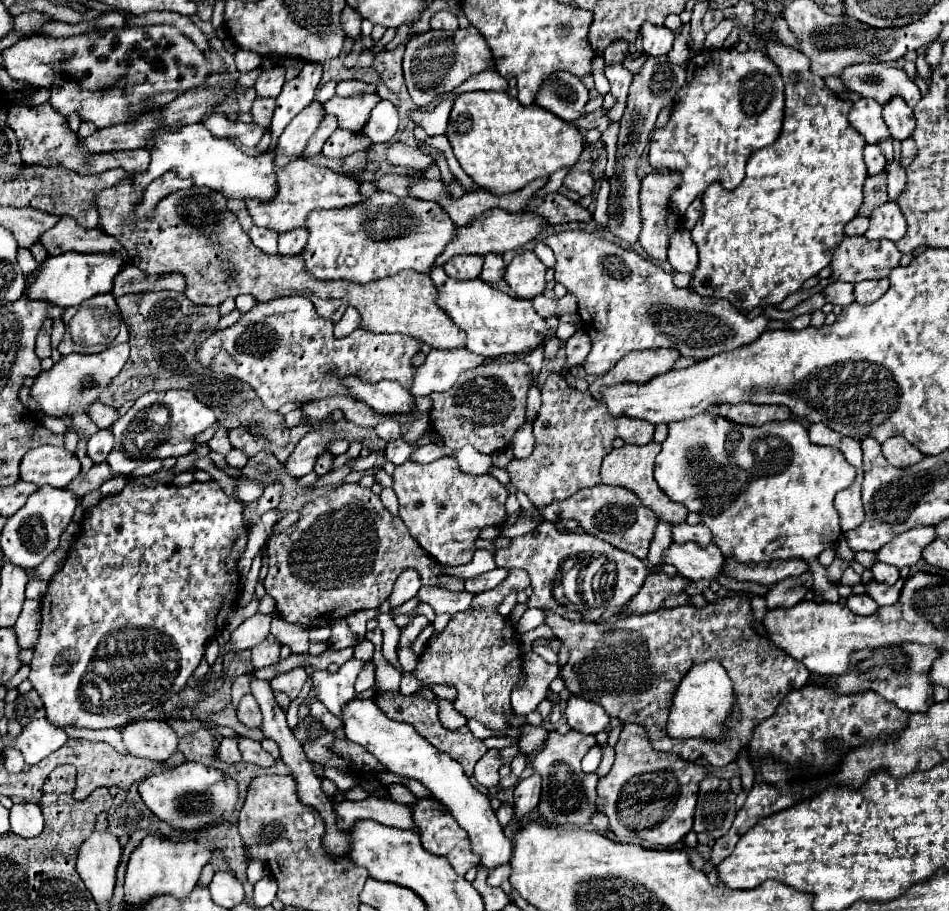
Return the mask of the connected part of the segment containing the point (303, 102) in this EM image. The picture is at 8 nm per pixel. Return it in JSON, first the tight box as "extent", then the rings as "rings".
{"extent":[270,63,322,141],"rings":[[[306,63],[298,77],[284,83],[282,93],[276,97],[276,113],[270,125],[272,141],[278,141],[286,125],[314,101],[314,91],[322,79],[322,65]]]}

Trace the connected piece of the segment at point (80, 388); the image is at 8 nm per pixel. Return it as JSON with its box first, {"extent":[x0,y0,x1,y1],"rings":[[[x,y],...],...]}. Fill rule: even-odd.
{"extent":[32,343,130,437],"rings":[[[122,343],[108,347],[106,351],[96,355],[76,355],[76,353],[66,355],[58,363],[54,363],[50,371],[44,371],[36,377],[32,385],[32,397],[42,405],[44,413],[52,417],[68,415],[72,419],[72,431],[76,431],[78,437],[82,435],[90,437],[98,431],[98,427],[88,419],[86,409],[94,399],[98,399],[100,391],[110,383],[110,379],[114,379],[122,371],[124,363],[128,361],[128,353],[130,345]]]}

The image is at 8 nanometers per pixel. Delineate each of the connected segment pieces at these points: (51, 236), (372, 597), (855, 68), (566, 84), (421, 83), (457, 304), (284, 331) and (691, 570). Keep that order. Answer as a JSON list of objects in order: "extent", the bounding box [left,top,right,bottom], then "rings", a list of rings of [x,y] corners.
[{"extent":[40,217,128,263],"rings":[[[60,217],[60,221],[42,235],[40,241],[50,255],[62,255],[66,251],[76,253],[118,253],[128,263],[128,251],[100,227],[86,229],[76,223],[74,217]]]},{"extent":[264,483,448,629],"rings":[[[352,483],[306,503],[300,509],[300,519],[288,531],[268,539],[268,577],[264,589],[276,601],[276,611],[284,621],[314,629],[334,625],[332,621],[344,619],[354,611],[380,607],[388,599],[398,575],[406,569],[418,571],[422,585],[428,587],[438,587],[440,577],[448,575],[434,559],[430,559],[430,555],[426,555],[426,551],[422,551],[422,547],[418,547],[404,522],[398,516],[390,515],[378,495]]]},{"extent":[840,63,920,107],"rings":[[[856,63],[846,67],[840,79],[846,89],[860,97],[872,97],[880,105],[886,105],[896,95],[910,107],[920,101],[920,89],[906,71],[888,63]]]},{"extent":[536,71,588,123],"rings":[[[558,71],[558,75],[554,73],[554,79],[546,79],[536,99],[536,105],[568,123],[574,123],[576,119],[586,115],[584,107],[588,103],[588,89],[576,75]]]},{"extent":[404,27,494,107],"rings":[[[476,27],[458,29],[456,33],[430,29],[428,33],[412,37],[404,51],[404,79],[410,97],[418,107],[426,107],[438,93],[452,91],[474,73],[490,67],[494,67],[492,53],[488,51],[484,37],[478,35]]]},{"extent":[430,267,546,357],"rings":[[[432,267],[430,269],[430,279],[434,283],[434,287],[438,289],[438,297],[436,303],[442,311],[446,311],[446,315],[466,333],[466,349],[472,353],[478,353],[482,357],[494,357],[494,355],[502,355],[502,353],[520,353],[528,347],[538,347],[544,343],[546,339],[546,319],[542,319],[534,309],[532,303],[526,299],[518,299],[518,297],[510,297],[494,287],[490,287],[488,283],[484,283],[482,279],[450,279],[442,267]]]},{"extent":[196,295,420,411],"rings":[[[296,295],[254,305],[232,327],[210,335],[210,339],[198,347],[196,359],[210,371],[250,383],[262,403],[270,411],[278,411],[288,401],[348,395],[348,389],[340,383],[348,375],[370,383],[392,379],[408,387],[414,377],[412,357],[420,347],[420,339],[410,335],[380,335],[364,329],[336,339],[332,335],[332,323],[316,315],[310,299]]]},{"extent":[662,543,724,581],"rings":[[[674,543],[662,553],[662,563],[670,563],[676,567],[678,575],[690,581],[712,581],[722,573],[724,555],[718,547],[708,545],[702,547],[698,543]]]}]

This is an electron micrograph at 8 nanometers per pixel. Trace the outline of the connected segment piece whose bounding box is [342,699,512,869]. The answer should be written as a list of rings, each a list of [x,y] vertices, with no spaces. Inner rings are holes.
[[[352,699],[350,703],[346,703],[342,707],[342,721],[344,733],[350,741],[366,747],[374,757],[380,759],[380,763],[390,773],[400,775],[404,779],[416,779],[422,785],[426,785],[432,791],[432,795],[450,809],[450,815],[460,823],[462,829],[466,829],[472,843],[472,851],[480,855],[480,865],[484,865],[486,869],[494,869],[510,861],[512,841],[506,839],[502,825],[496,819],[496,813],[490,807],[488,795],[480,793],[470,783],[458,761],[454,763],[450,755],[432,747],[408,723],[388,719],[372,699]]]

